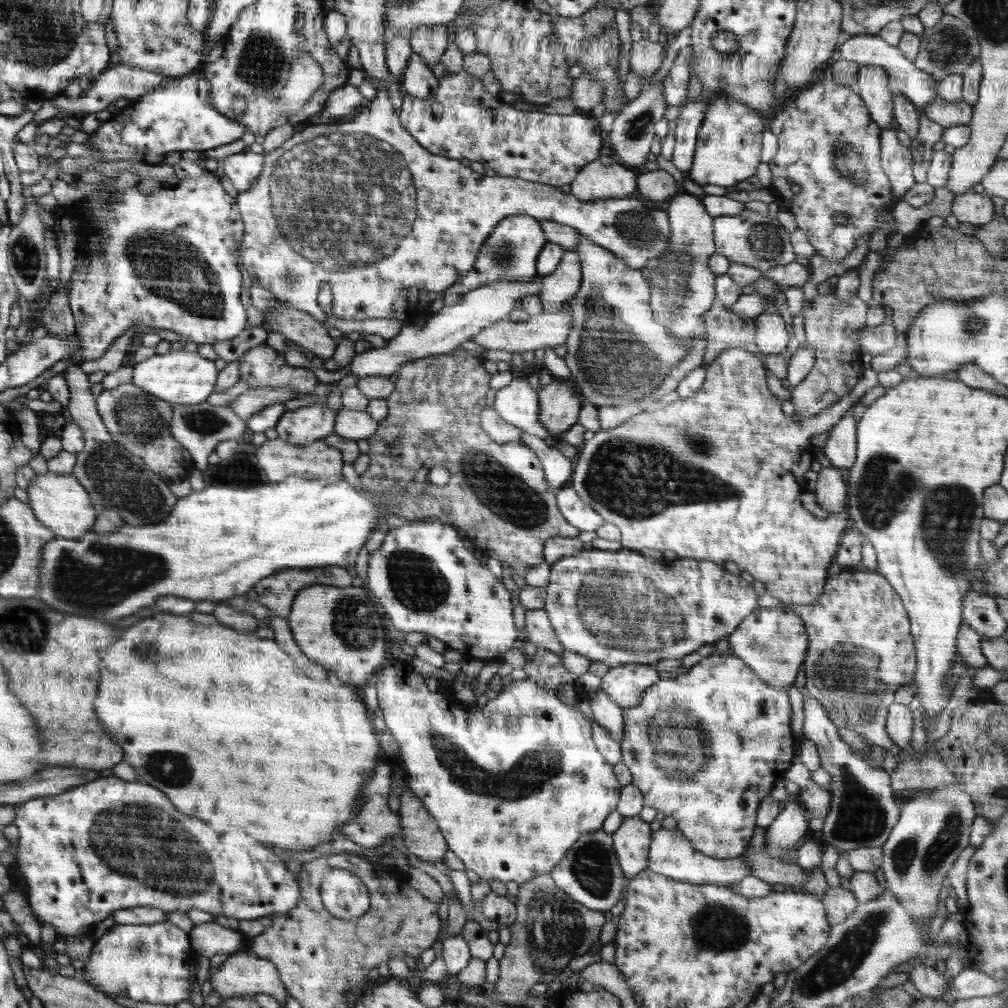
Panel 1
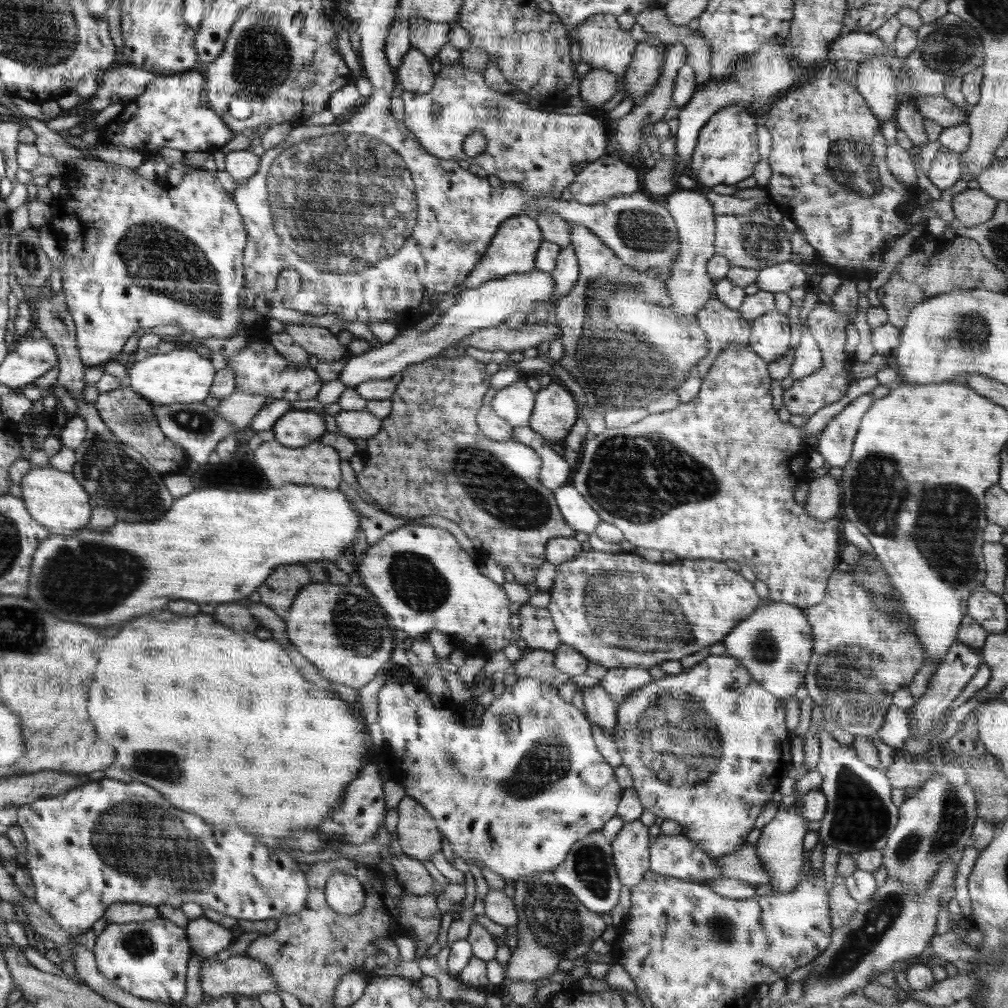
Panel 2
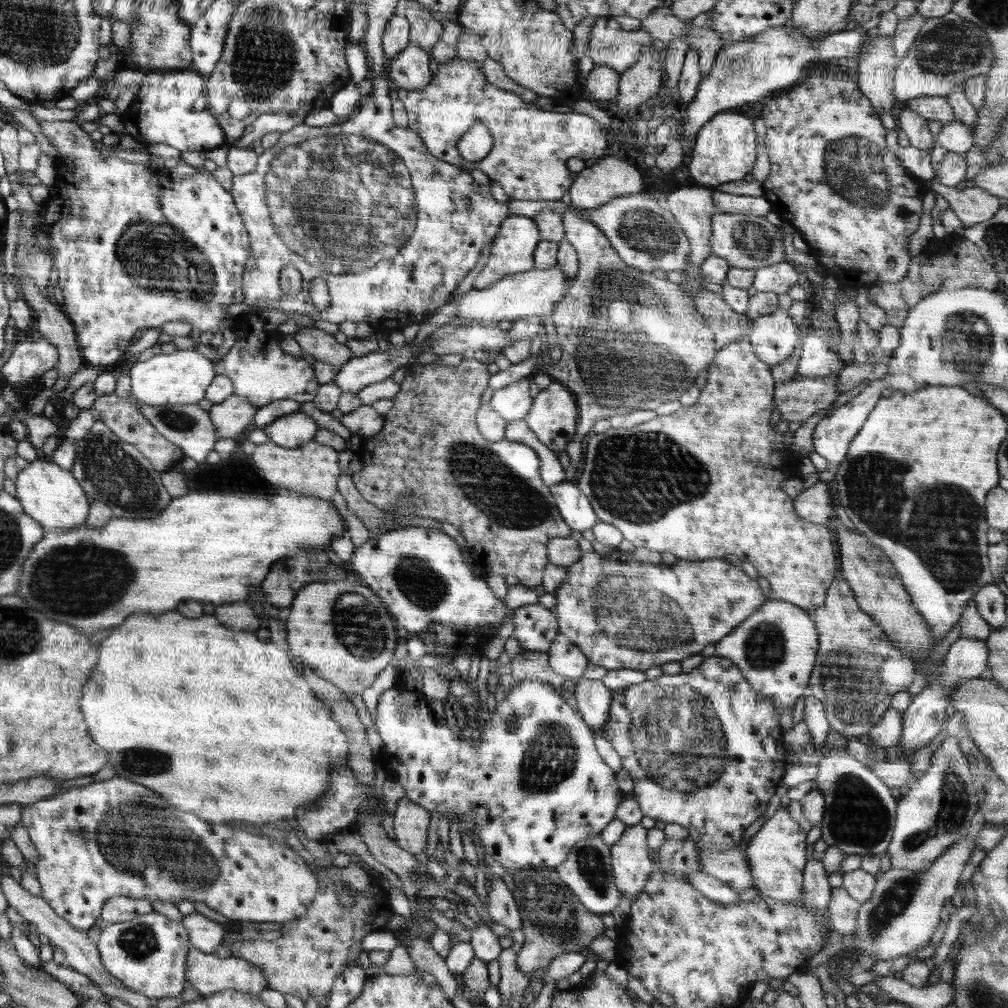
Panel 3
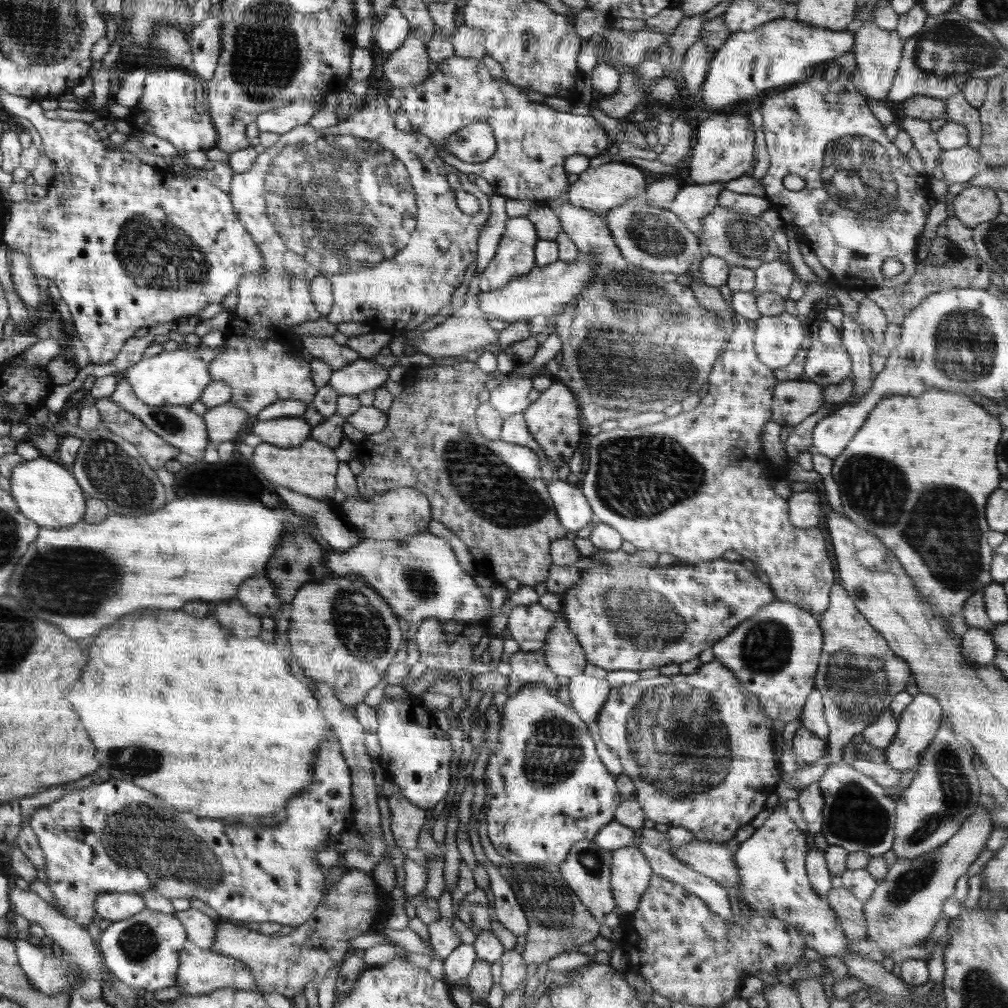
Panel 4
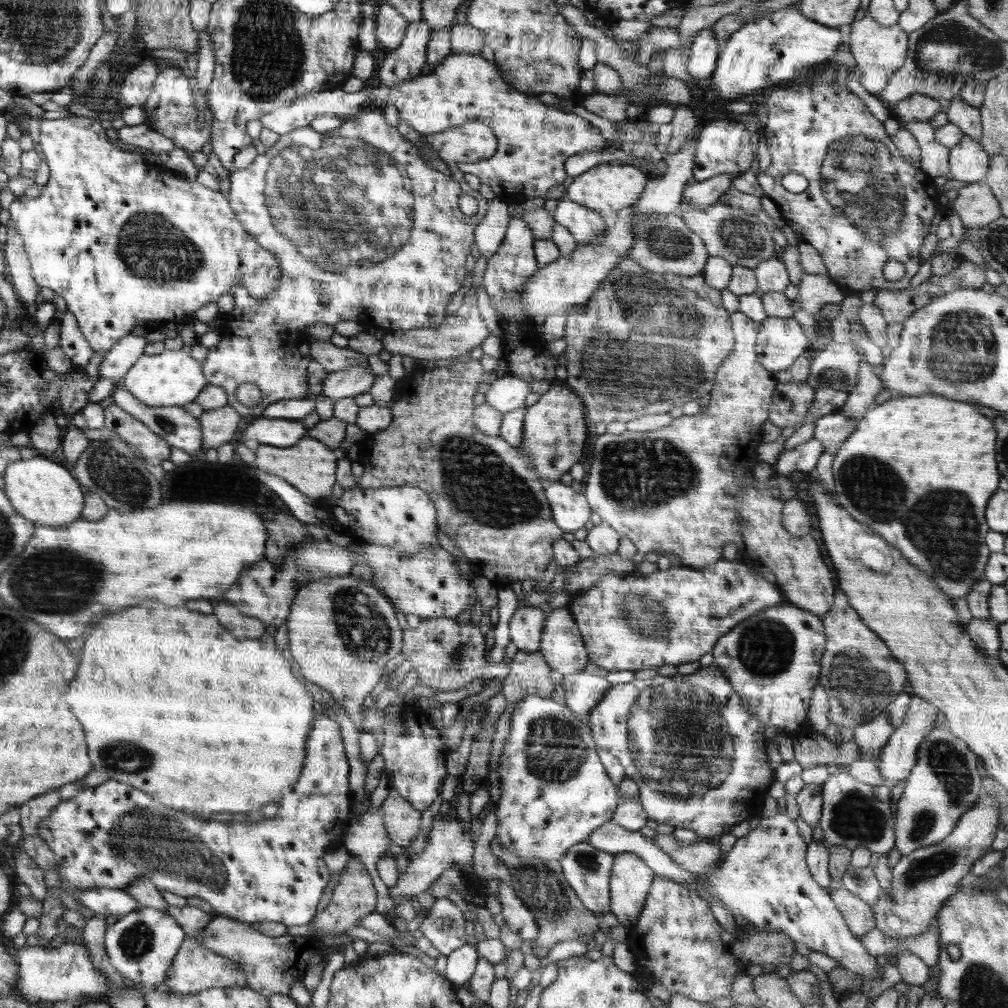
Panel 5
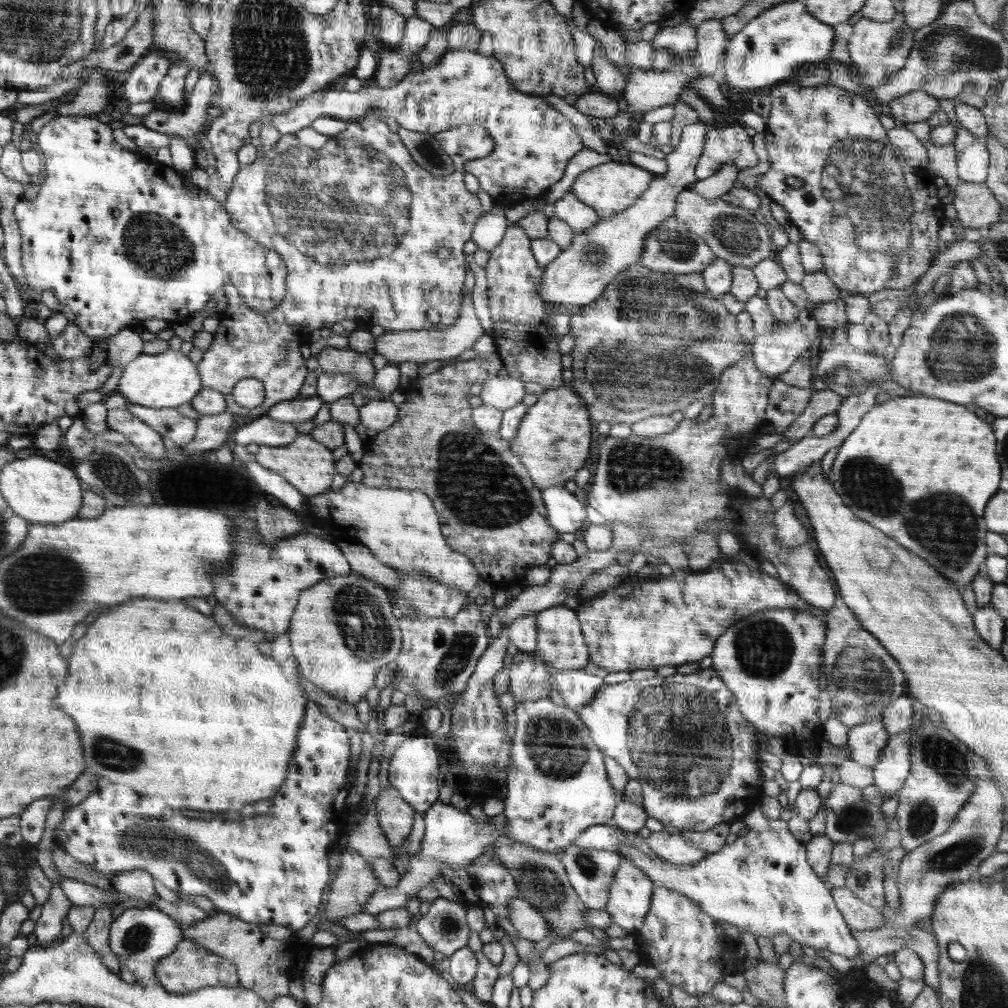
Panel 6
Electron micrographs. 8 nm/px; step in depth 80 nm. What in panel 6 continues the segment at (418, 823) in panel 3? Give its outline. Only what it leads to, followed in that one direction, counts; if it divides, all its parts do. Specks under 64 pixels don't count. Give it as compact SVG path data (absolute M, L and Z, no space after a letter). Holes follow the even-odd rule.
M391 782L375 798L375 809L382 833L390 845L403 846L413 830L415 808L406 802Z

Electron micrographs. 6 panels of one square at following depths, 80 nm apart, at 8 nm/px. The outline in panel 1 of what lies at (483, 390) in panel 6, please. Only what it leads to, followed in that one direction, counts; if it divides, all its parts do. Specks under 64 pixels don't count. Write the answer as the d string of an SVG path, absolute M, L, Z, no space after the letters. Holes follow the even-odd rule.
M514 378L498 390L493 408L497 409L508 424L513 424L524 432L534 433L543 439L549 435L549 430L539 420L540 391L532 388L528 381Z

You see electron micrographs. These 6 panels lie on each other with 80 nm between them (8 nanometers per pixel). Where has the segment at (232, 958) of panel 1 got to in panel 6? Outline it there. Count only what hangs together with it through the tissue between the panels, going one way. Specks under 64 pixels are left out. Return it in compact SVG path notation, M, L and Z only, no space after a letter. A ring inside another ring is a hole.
M184 938L178 948L161 961L157 967L156 977L158 984L168 992L186 994L192 991L200 991L204 987L235 987L240 984L237 966L226 957L212 953L205 946L198 945L196 941Z

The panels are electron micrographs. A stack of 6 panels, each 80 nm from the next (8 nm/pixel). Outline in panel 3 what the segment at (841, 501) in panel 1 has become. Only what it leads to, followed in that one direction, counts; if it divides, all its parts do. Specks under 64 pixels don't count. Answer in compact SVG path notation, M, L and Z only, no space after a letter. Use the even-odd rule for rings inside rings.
M820 480L793 500L796 514L806 522L824 525L834 516L834 496L833 483Z

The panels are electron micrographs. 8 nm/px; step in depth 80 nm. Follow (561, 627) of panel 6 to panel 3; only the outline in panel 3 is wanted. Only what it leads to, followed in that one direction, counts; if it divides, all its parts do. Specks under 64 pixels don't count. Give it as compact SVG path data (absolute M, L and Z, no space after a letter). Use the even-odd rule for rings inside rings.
M558 632L552 647L547 650L549 665L556 674L573 681L583 676L589 663L586 655L566 635Z

